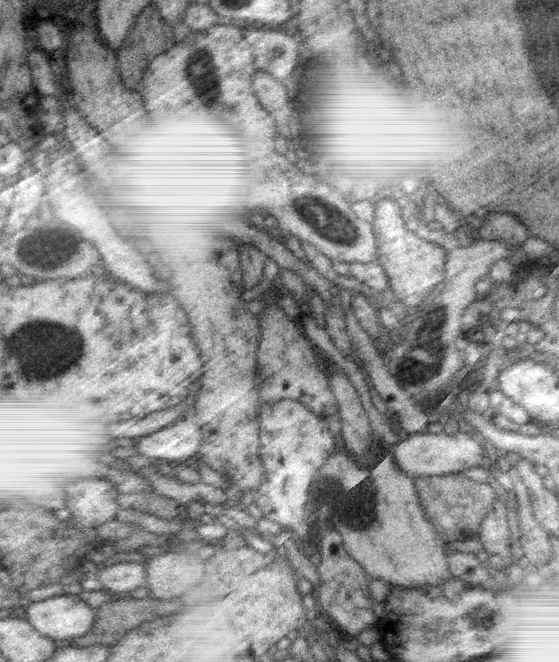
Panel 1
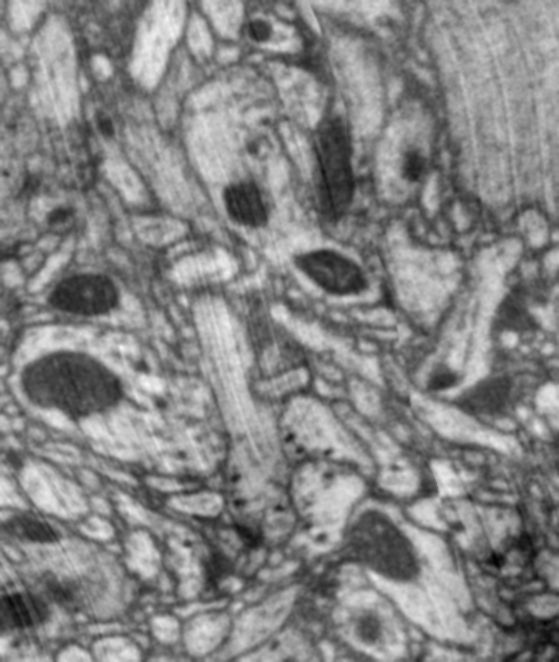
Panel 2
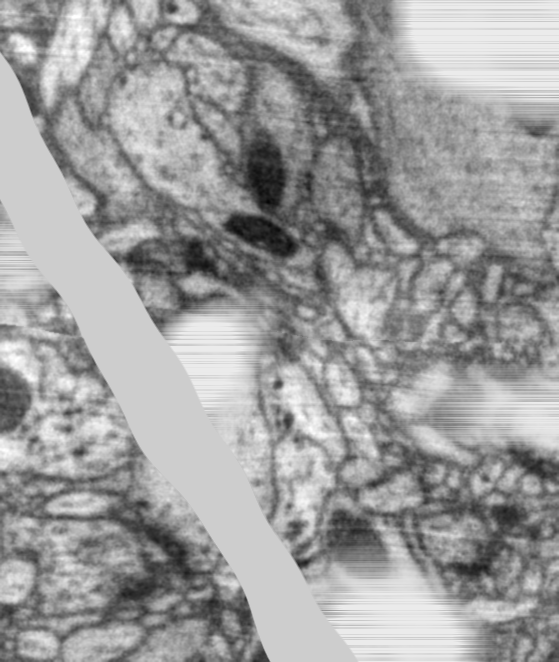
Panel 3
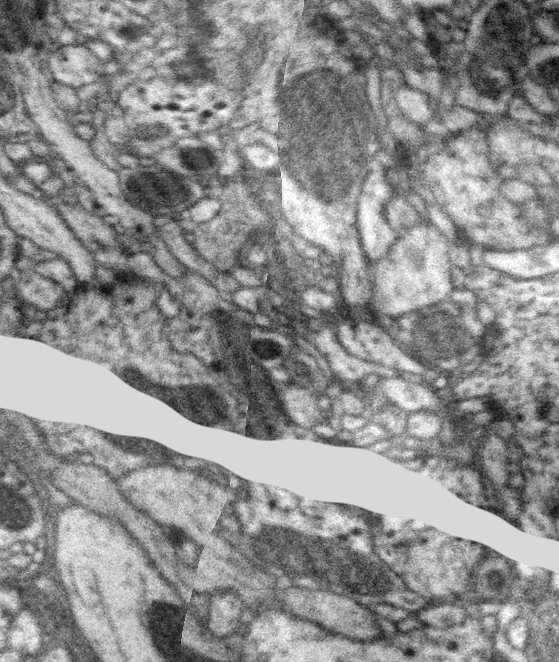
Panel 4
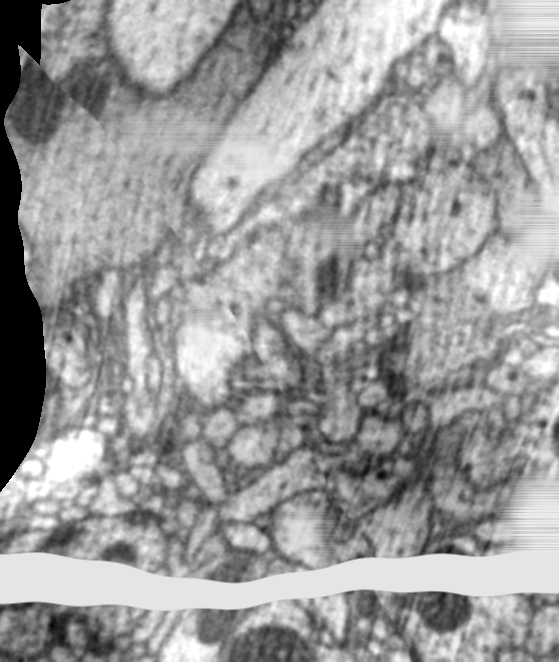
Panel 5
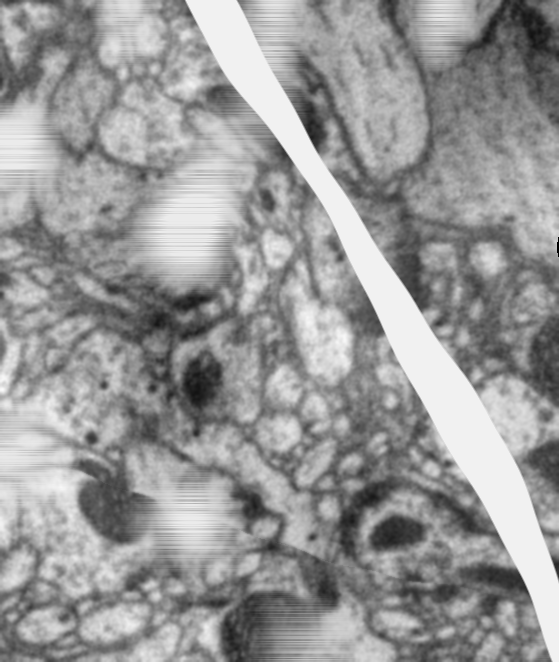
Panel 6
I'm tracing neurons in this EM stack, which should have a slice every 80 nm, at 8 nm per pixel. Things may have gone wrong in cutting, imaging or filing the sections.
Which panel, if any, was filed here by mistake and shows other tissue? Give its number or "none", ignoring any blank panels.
4

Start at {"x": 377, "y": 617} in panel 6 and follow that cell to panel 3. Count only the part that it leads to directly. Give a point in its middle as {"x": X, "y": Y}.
{"x": 479, "y": 607}

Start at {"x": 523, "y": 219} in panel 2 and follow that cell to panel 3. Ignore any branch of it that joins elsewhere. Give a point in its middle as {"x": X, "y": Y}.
{"x": 466, "y": 249}

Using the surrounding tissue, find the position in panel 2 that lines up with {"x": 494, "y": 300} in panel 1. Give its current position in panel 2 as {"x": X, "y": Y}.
{"x": 521, "y": 287}

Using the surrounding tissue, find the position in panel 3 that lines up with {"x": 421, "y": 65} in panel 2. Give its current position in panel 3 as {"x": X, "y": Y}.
{"x": 348, "y": 83}

